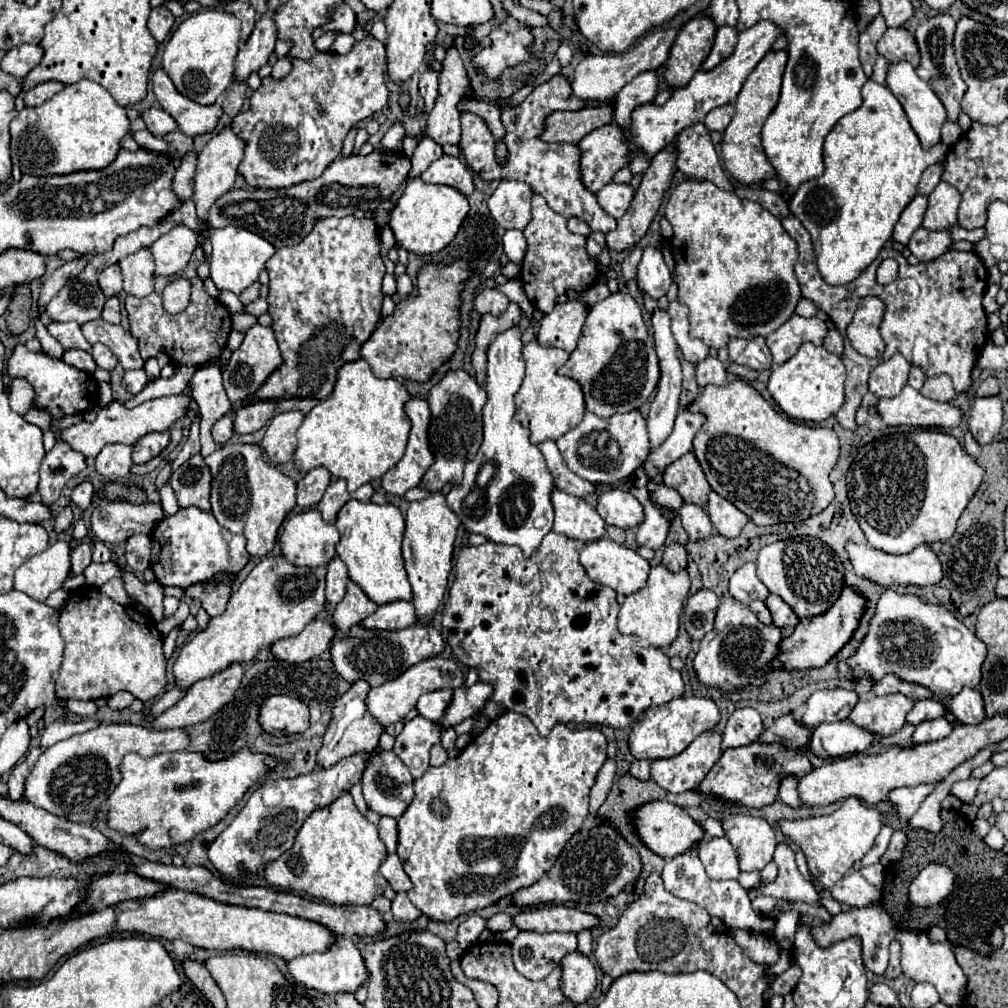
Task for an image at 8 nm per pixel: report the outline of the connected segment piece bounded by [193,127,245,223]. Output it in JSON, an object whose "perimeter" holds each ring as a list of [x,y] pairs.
{"perimeter":[[[225,127],[199,153],[199,157],[197,157],[197,171],[195,171],[195,189],[193,189],[193,201],[195,201],[199,223],[205,223],[207,221],[207,213],[209,213],[211,205],[223,193],[227,193],[233,187],[235,177],[237,177],[237,165],[243,159],[243,147],[245,147],[243,141],[231,131],[231,127]]]}

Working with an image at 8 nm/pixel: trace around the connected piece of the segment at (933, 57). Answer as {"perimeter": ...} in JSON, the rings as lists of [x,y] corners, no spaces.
{"perimeter":[[[939,13],[937,17],[923,21],[915,31],[915,39],[917,39],[919,51],[921,51],[921,65],[919,65],[917,73],[937,93],[937,97],[941,99],[941,103],[947,109],[949,121],[957,121],[957,117],[961,113],[959,103],[967,91],[967,85],[963,83],[963,79],[959,75],[959,67],[957,67],[957,61],[953,55],[953,33],[955,33],[955,19],[949,13]]]}

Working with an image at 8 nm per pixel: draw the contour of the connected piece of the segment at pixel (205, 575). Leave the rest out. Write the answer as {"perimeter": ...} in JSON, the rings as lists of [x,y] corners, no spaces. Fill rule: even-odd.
{"perimeter":[[[197,507],[179,509],[175,515],[163,517],[163,521],[159,521],[151,533],[151,545],[151,569],[155,571],[157,581],[161,585],[177,585],[181,589],[207,581],[219,571],[239,573],[249,561],[245,537],[223,529],[211,513],[205,513]]]}

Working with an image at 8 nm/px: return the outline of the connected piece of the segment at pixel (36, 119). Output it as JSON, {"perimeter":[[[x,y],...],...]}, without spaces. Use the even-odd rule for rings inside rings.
{"perimeter":[[[83,79],[39,107],[25,107],[11,121],[11,161],[25,175],[49,177],[77,173],[79,169],[105,169],[115,161],[121,139],[131,133],[125,107],[117,105],[107,89]]]}

